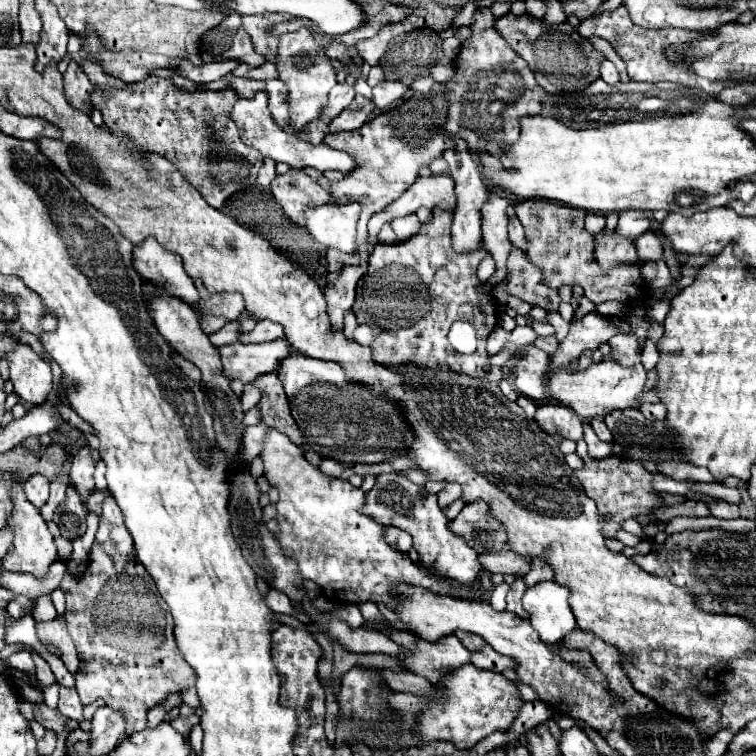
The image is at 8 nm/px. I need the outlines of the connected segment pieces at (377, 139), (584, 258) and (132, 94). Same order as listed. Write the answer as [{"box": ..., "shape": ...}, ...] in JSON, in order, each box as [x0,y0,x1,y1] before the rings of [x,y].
[{"box":[325,93,455,205],"shape":[[[445,93],[411,97],[395,109],[385,111],[379,117],[367,121],[355,131],[327,133],[325,143],[329,147],[347,151],[357,161],[357,169],[351,175],[331,185],[329,203],[351,203],[359,201],[361,197],[367,197],[375,203],[387,205],[399,195],[403,195],[419,177],[421,167],[427,167],[433,159],[441,157],[445,149],[455,147],[455,141],[451,137],[445,137],[443,125],[447,121],[447,109],[449,99]]]},{"box":[515,199,647,305],"shape":[[[525,199],[515,205],[515,215],[525,227],[527,235],[527,257],[543,269],[545,283],[551,289],[559,289],[563,285],[581,285],[583,295],[595,305],[617,299],[621,303],[645,301],[647,289],[639,275],[639,267],[621,267],[611,271],[601,271],[593,257],[593,235],[583,227],[585,211],[565,207],[561,203],[549,203],[539,199]]]},{"box":[91,77,263,209],"shape":[[[147,77],[143,83],[127,83],[125,87],[95,85],[91,103],[101,107],[105,125],[119,137],[133,137],[141,143],[141,149],[167,157],[215,209],[221,209],[225,199],[235,191],[255,183],[263,165],[263,155],[241,143],[231,119],[231,109],[237,103],[233,89],[189,93],[179,89],[171,79]]]}]

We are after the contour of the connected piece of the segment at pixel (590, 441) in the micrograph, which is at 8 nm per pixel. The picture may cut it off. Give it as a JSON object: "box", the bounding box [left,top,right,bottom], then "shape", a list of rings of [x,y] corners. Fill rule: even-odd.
{"box":[583,425,615,459],"shape":[[[585,425],[585,437],[583,437],[583,439],[587,441],[587,445],[589,445],[589,455],[591,455],[593,459],[605,459],[605,457],[609,457],[609,455],[615,453],[615,443],[613,443],[613,441],[607,441],[607,443],[601,441],[589,425]]]}

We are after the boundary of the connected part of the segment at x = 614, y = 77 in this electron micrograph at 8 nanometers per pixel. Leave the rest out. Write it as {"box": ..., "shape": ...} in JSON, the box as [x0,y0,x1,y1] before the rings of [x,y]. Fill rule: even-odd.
{"box":[601,61,619,85],"shape":[[[603,61],[601,63],[601,79],[609,85],[615,85],[619,81],[619,73],[615,69],[615,65],[611,61]]]}

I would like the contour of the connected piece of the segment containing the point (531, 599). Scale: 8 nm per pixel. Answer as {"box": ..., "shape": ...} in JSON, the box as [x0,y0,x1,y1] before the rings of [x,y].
{"box":[523,581,575,645],"shape":[[[541,581],[523,595],[523,609],[545,643],[557,645],[563,635],[575,629],[575,617],[569,607],[571,591],[557,581]]]}

